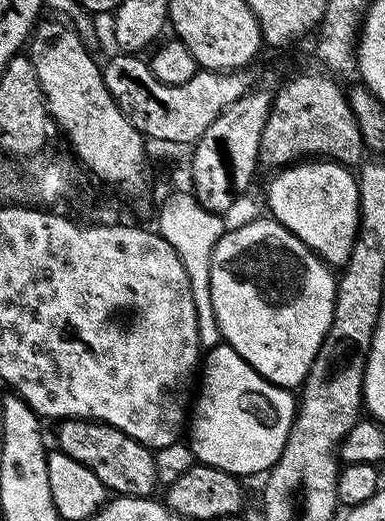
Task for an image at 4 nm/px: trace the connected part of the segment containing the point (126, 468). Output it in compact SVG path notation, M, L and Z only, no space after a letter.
M62 419L56 427L56 450L87 465L87 469L103 481L106 492L117 497L130 495L132 499L147 499L154 494L153 490L158 490L154 452L135 441L135 437L127 437L127 433L109 423L94 423L88 419Z

